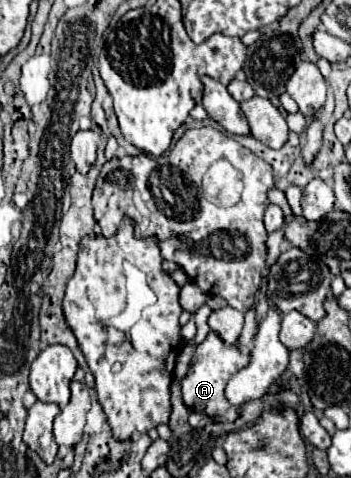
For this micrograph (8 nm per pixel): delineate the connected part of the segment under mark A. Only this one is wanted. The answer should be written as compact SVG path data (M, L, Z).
M211 331L207 335L207 339L197 345L193 359L191 359L191 365L189 365L189 371L187 371L187 377L181 381L185 405L191 411L197 411L197 413L211 417L211 421L215 421L215 423L237 421L241 415L241 409L231 407L231 403L227 403L225 385L231 379L231 375L235 375L235 371L241 371L243 367L247 367L247 359L249 359L249 355L239 351L237 345L223 343L223 339L219 339L219 335L215 335L215 331Z

